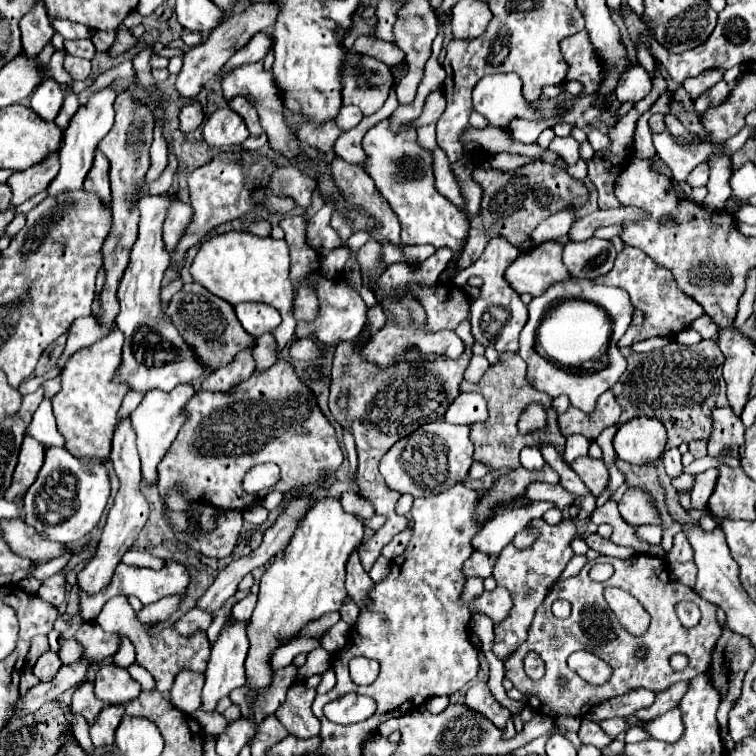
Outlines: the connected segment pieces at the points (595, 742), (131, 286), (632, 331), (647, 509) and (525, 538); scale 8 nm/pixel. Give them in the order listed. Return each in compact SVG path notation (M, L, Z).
M586 718L582 720L582 728L580 728L578 736L580 736L582 744L592 744L596 748L604 748L604 746L608 746L612 742L612 738L600 728L600 724L594 724L594 722L586 720Z
M162 194L152 198L142 198L140 208L140 224L138 224L138 240L130 250L130 264L124 270L118 288L120 314L116 318L116 326L124 334L124 354L120 366L120 380L128 382L130 390L164 390L170 392L178 384L192 382L204 376L206 366L196 358L194 348L180 336L172 320L164 314L160 302L160 284L166 268L170 266L170 256L164 254L162 242L162 224L168 216L170 206L178 200L176 194Z
M624 246L624 250L616 256L616 262L610 274L604 278L598 278L596 282L604 282L606 286L624 288L630 294L632 306L638 310L644 310L644 322L640 326L630 326L626 334L620 338L620 346L632 346L652 336L674 336L682 332L684 328L688 328L698 316L704 314L702 306L696 300L682 294L670 270L658 266L642 250L636 250L632 246Z
M628 488L628 494L618 502L620 516L630 526L638 526L638 522L656 522L662 524L658 510L654 508L654 498L642 488Z
M532 526L528 528L524 528L524 530L520 530L516 536L514 536L514 540L512 540L512 544L514 546L518 546L518 550L522 550L522 548L530 548L534 542L536 542L536 538L538 538L538 534L536 534L538 530L534 528L532 530Z

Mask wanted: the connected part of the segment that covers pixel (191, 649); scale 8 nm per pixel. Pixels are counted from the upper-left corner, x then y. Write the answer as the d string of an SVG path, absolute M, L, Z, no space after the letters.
M114 596L110 598L104 608L102 608L97 624L106 632L122 632L130 639L136 648L136 664L144 666L156 680L158 692L166 694L178 672L182 670L194 670L194 672L204 672L208 658L210 658L210 642L206 638L206 632L194 632L192 636L182 636L174 628L158 628L158 624L144 626L138 618L136 612L130 608L128 600L124 596Z

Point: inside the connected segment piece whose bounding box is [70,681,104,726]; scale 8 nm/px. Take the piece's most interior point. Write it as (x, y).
(84, 702)

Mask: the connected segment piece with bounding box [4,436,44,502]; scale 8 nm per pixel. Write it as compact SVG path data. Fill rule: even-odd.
M26 436L22 442L18 466L14 470L14 476L12 476L12 484L4 492L4 498L8 502L16 502L16 498L22 498L26 494L26 490L34 484L42 462L44 462L44 444Z

